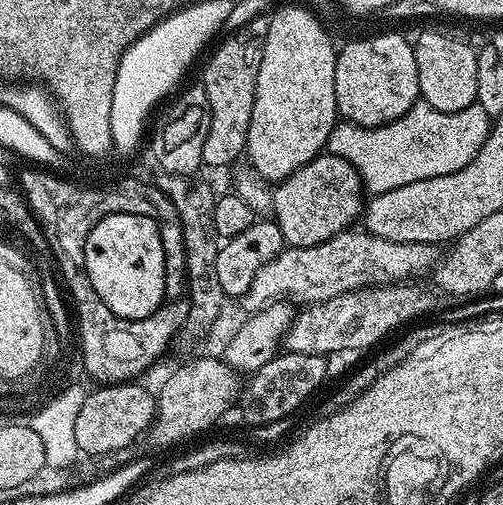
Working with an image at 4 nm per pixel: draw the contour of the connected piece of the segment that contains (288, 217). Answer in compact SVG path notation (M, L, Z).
M320 153L305 164L301 169L282 180L274 188L271 196L273 221L281 229L283 242L287 247L312 247L329 241L334 235L341 234L352 226L355 218L360 218L365 207L365 188L358 169L349 161L330 153Z

